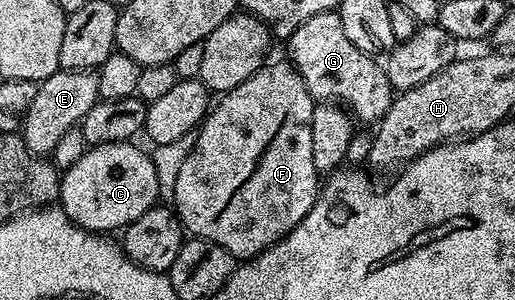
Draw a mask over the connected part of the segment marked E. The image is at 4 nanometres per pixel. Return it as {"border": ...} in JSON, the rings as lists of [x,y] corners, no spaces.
{"border":[[[59,70],[52,73],[47,80],[41,81],[36,90],[36,98],[32,98],[32,106],[28,106],[28,110],[24,113],[24,119],[21,121],[20,135],[31,154],[43,158],[49,157],[54,151],[56,142],[60,142],[60,138],[64,138],[64,134],[68,134],[68,130],[81,125],[88,110],[92,110],[92,106],[98,103],[99,99],[98,73],[94,70],[81,72]]]}

